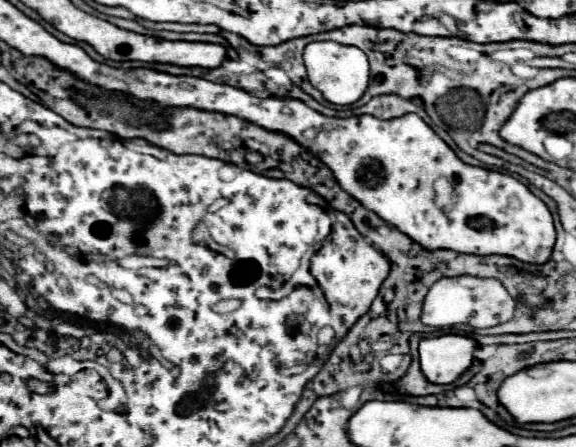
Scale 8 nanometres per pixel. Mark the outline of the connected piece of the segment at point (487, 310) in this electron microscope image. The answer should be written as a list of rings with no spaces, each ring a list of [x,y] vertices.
[[[475,276],[441,278],[429,288],[423,306],[423,324],[435,328],[455,326],[455,324],[489,328],[489,326],[509,322],[513,316],[515,316],[515,300],[509,296],[505,286],[495,278],[475,278]]]

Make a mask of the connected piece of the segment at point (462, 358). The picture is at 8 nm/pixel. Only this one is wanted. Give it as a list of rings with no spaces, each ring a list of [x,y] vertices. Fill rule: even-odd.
[[[459,334],[425,338],[419,344],[421,372],[433,384],[453,384],[475,358],[477,342]]]

